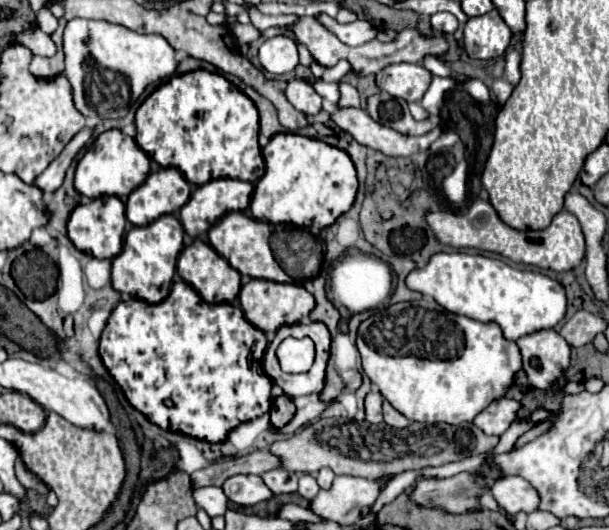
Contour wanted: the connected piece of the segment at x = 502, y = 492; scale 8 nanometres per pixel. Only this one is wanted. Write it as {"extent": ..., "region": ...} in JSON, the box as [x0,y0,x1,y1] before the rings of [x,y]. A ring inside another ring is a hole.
{"extent":[492,477,540,513],"region":[[[502,477],[492,485],[492,495],[508,513],[538,511],[540,495],[522,477]]]}

